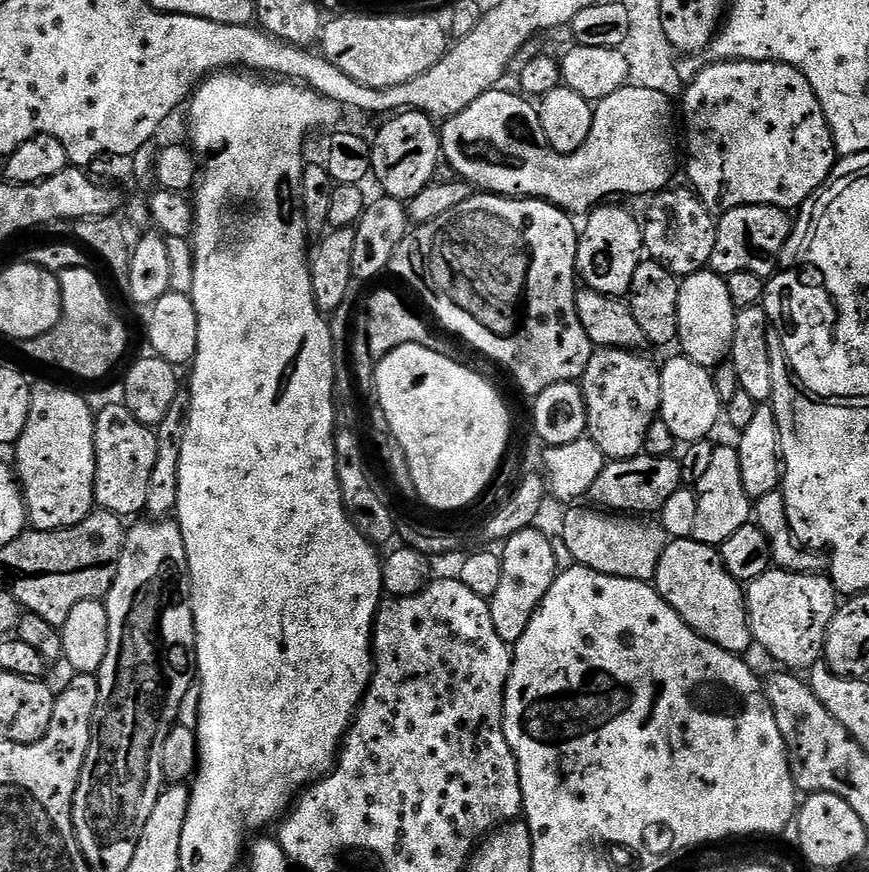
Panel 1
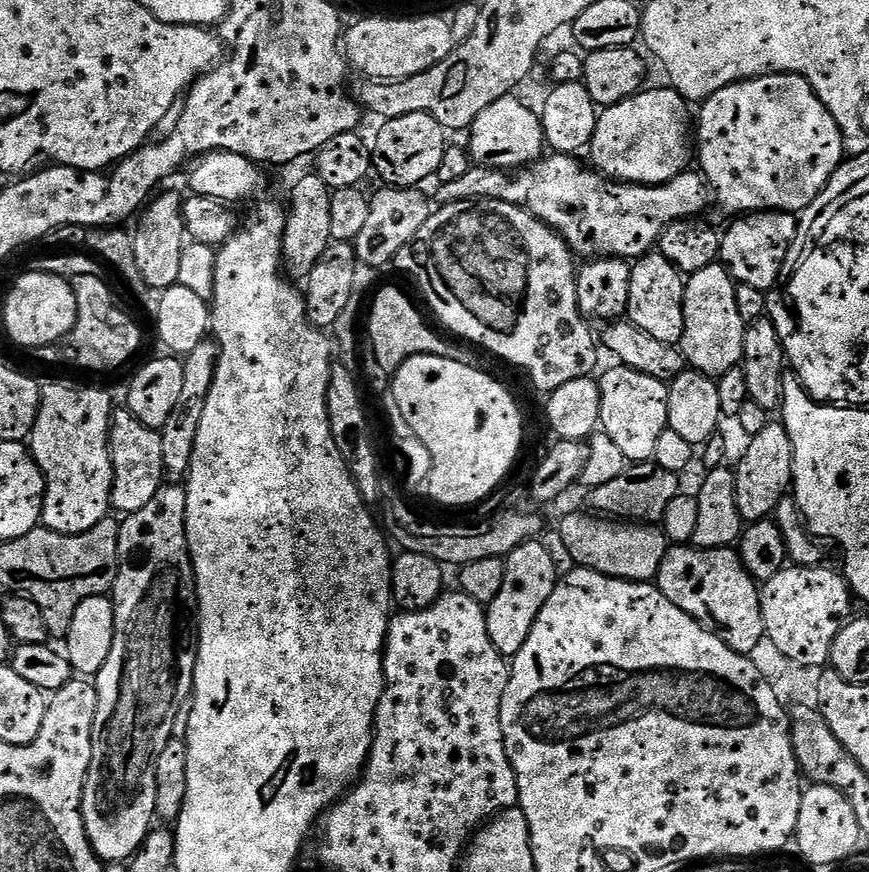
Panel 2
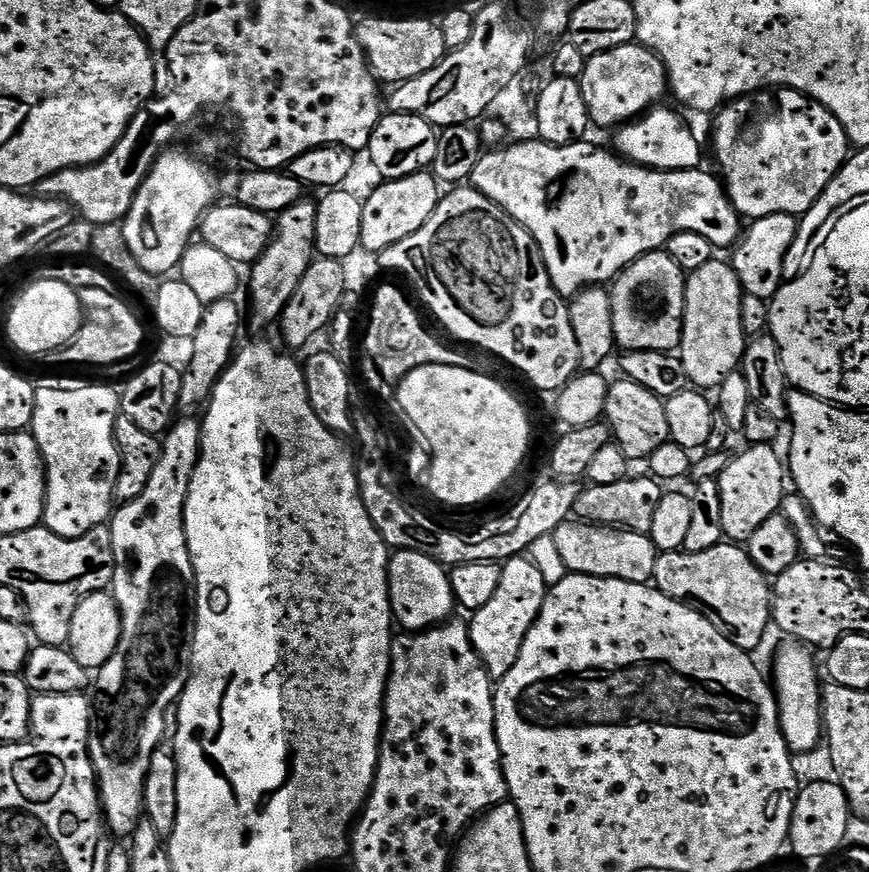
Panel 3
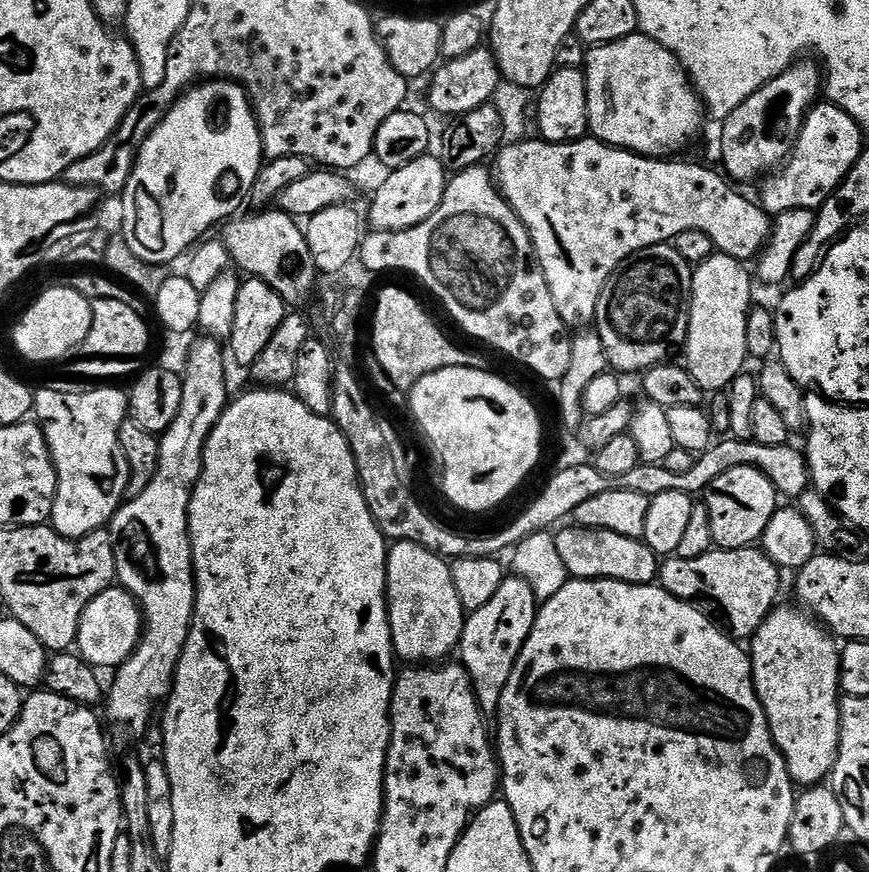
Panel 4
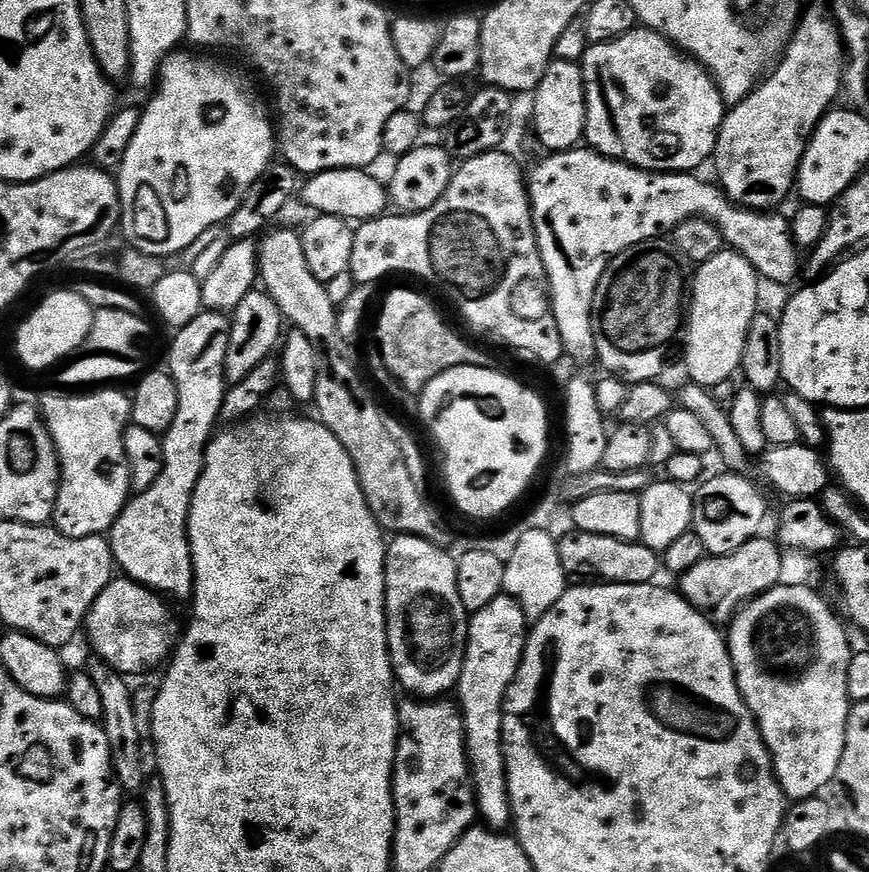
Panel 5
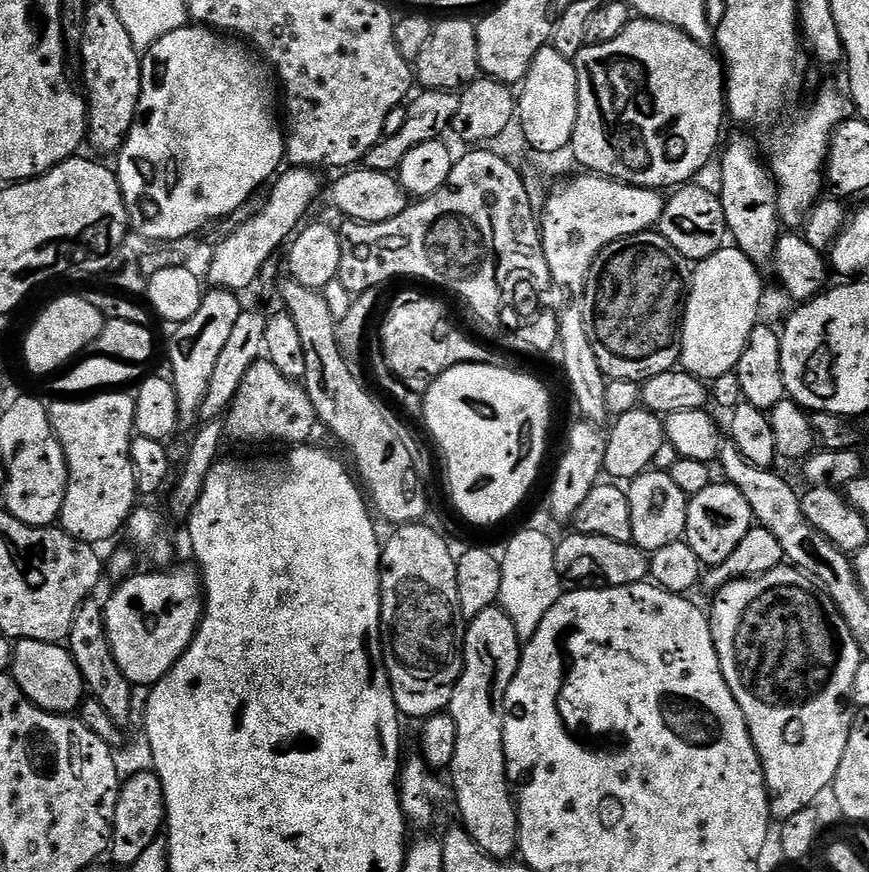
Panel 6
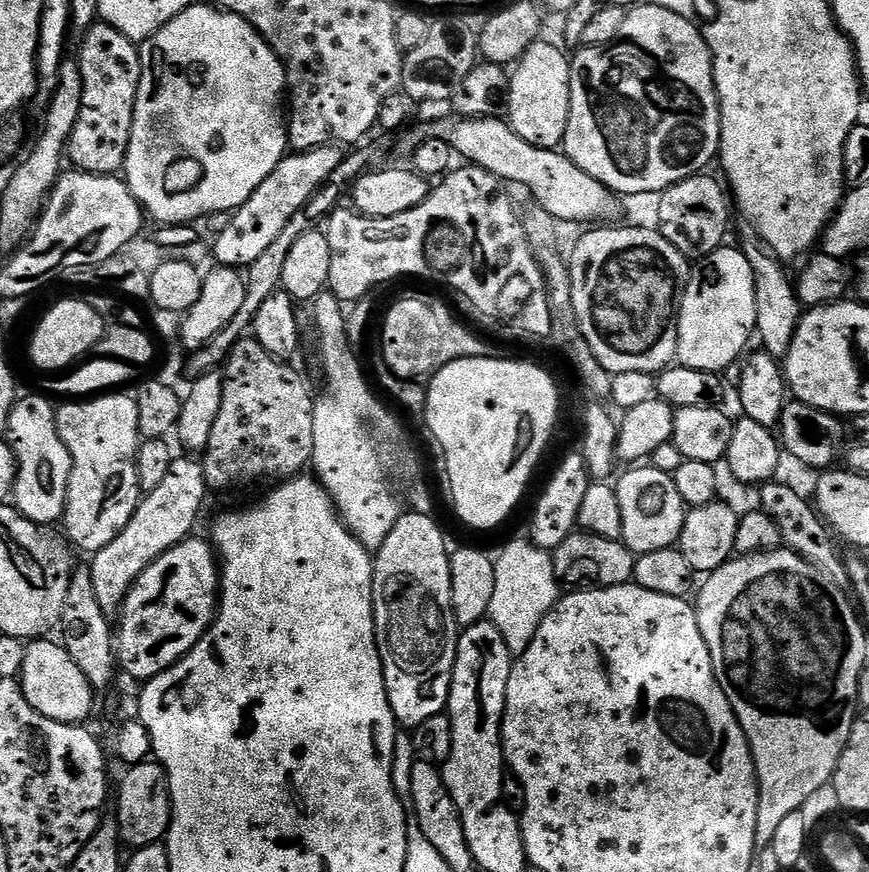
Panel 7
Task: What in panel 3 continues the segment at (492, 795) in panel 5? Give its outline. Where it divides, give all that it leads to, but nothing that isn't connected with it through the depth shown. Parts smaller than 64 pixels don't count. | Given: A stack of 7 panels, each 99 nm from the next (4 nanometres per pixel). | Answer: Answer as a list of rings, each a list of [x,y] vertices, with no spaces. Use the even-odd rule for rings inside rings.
[[[521,554],[503,561],[498,591],[495,592],[494,598],[490,598],[490,602],[486,602],[486,606],[475,612],[468,624],[474,650],[493,681],[499,682],[506,678],[510,670],[514,670],[514,662],[518,662],[522,642],[526,642],[526,634],[530,634],[542,610],[549,587],[550,585],[543,580],[541,570],[527,555]]]

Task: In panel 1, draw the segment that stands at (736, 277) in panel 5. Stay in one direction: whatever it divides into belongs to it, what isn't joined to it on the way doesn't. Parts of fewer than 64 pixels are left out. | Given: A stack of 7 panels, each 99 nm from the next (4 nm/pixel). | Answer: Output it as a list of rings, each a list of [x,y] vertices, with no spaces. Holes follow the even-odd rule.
[[[711,270],[695,272],[693,276],[683,277],[678,304],[679,351],[689,360],[698,362],[709,370],[725,363],[729,359],[733,344],[736,343],[738,327],[736,315],[738,309],[730,296],[725,277],[717,276]]]

